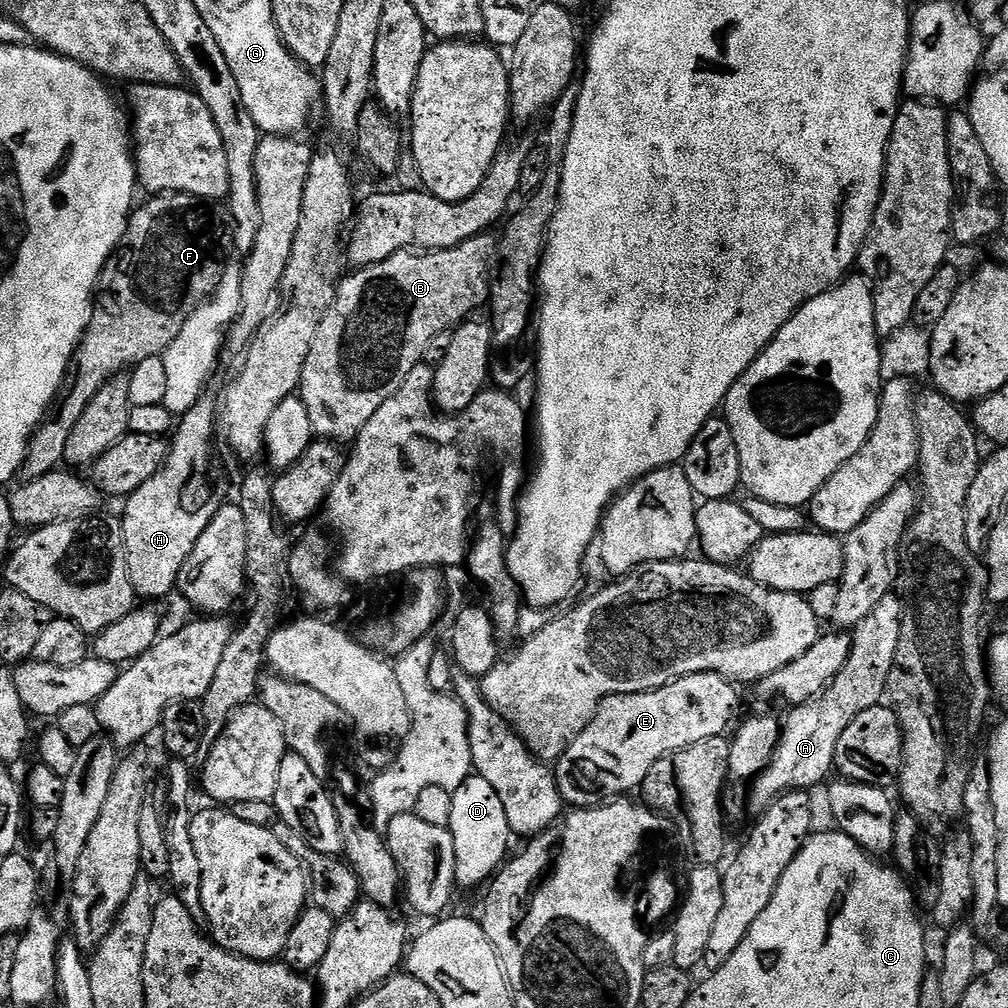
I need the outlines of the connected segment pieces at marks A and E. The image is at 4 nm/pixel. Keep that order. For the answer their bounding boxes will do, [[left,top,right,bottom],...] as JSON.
[[751,594,904,806],[554,672,736,809]]

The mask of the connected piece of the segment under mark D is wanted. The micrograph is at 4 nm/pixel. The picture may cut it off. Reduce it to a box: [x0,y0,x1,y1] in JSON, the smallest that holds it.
[449,775,512,889]

